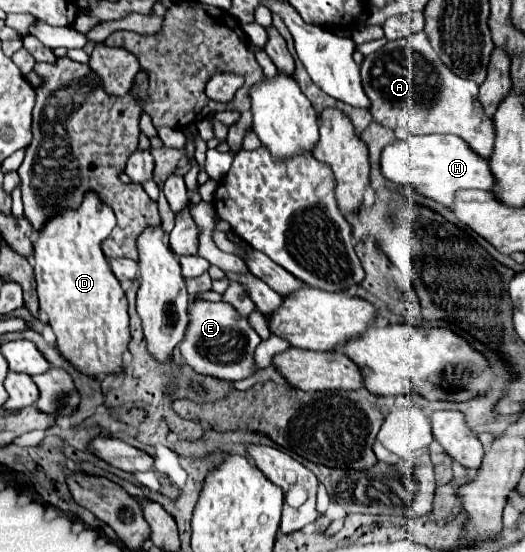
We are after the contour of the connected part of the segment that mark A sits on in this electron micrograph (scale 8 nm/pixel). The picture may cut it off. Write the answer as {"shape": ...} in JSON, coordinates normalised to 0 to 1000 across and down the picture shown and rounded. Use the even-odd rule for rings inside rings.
{"shape":[[[806,56],[733,78],[722,92],[699,100],[688,118],[688,147],[695,172],[707,183],[707,208],[722,226],[749,237],[771,237],[775,245],[863,241],[886,252],[916,284],[935,284],[943,230],[909,179],[912,154],[878,143],[851,125],[821,89]]]}

